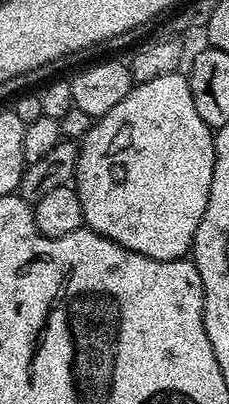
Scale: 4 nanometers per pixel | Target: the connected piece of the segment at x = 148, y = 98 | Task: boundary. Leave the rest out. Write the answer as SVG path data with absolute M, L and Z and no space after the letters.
M176 71L136 84L113 111L98 118L79 145L73 178L86 228L129 251L137 251L137 255L158 261L188 256L193 231L197 231L205 203L209 203L209 183L213 180L213 129L197 115L191 82L181 74Z

